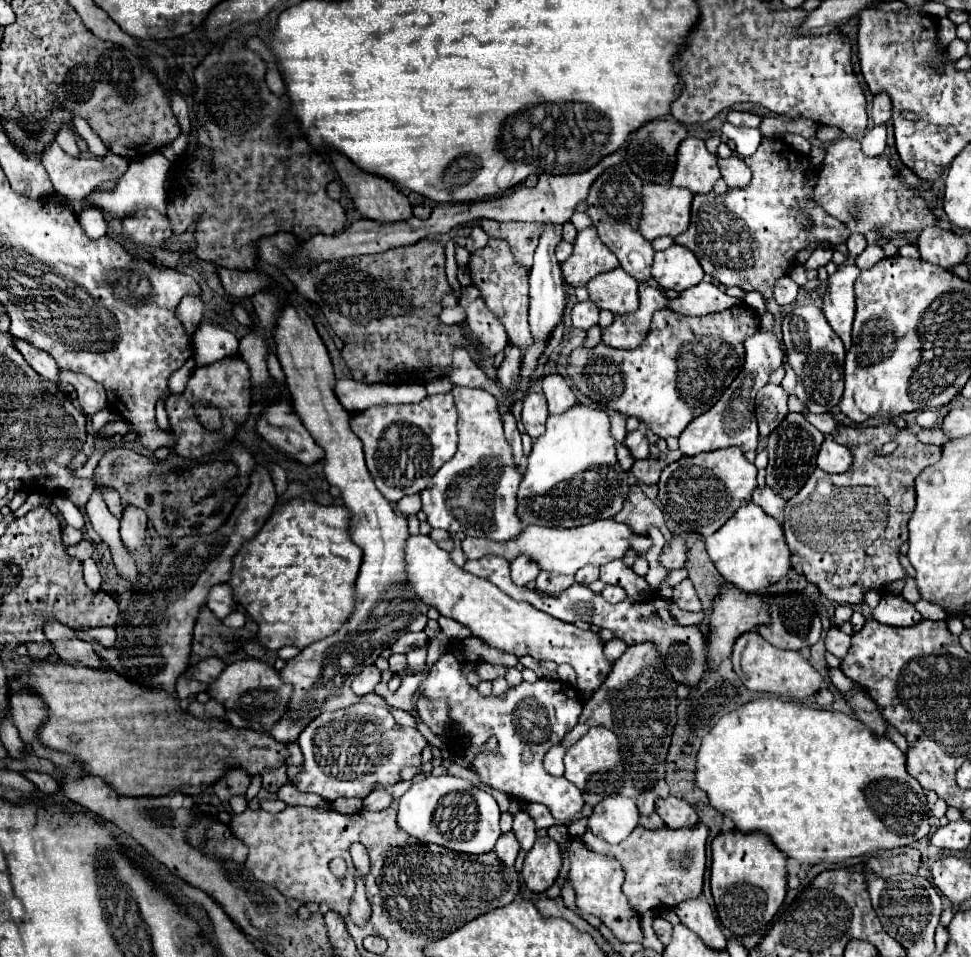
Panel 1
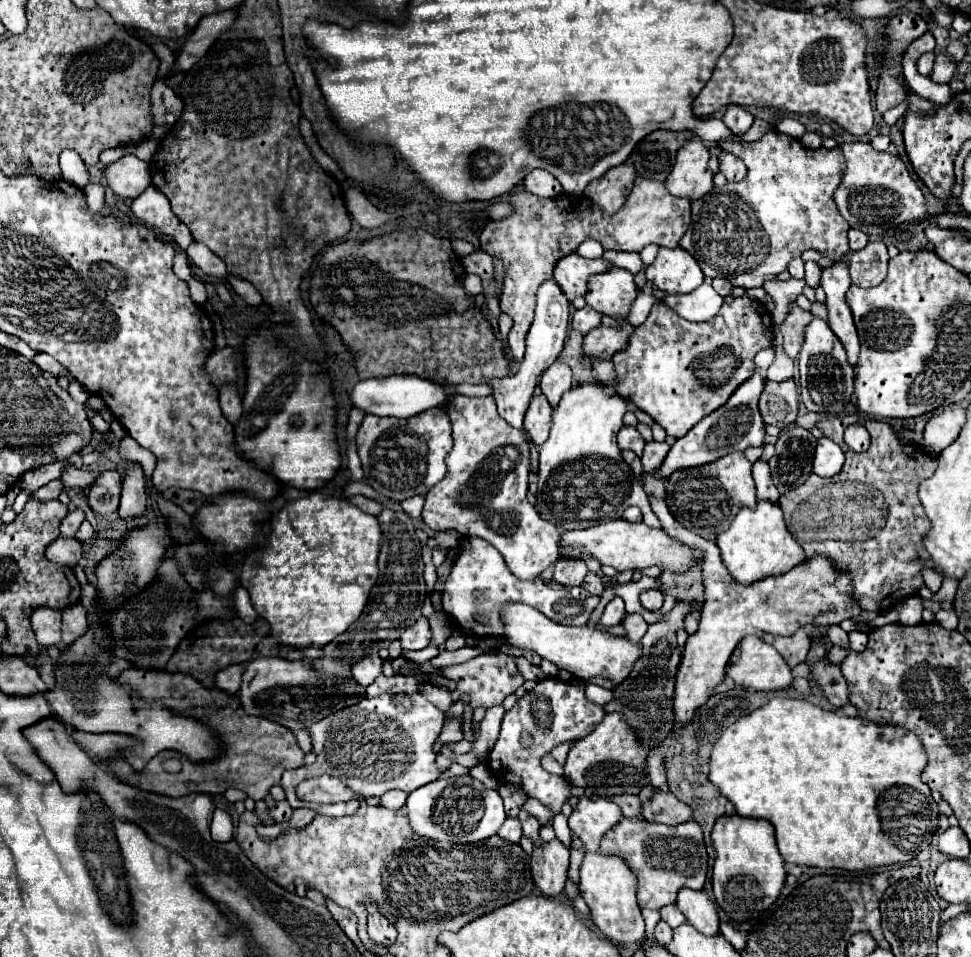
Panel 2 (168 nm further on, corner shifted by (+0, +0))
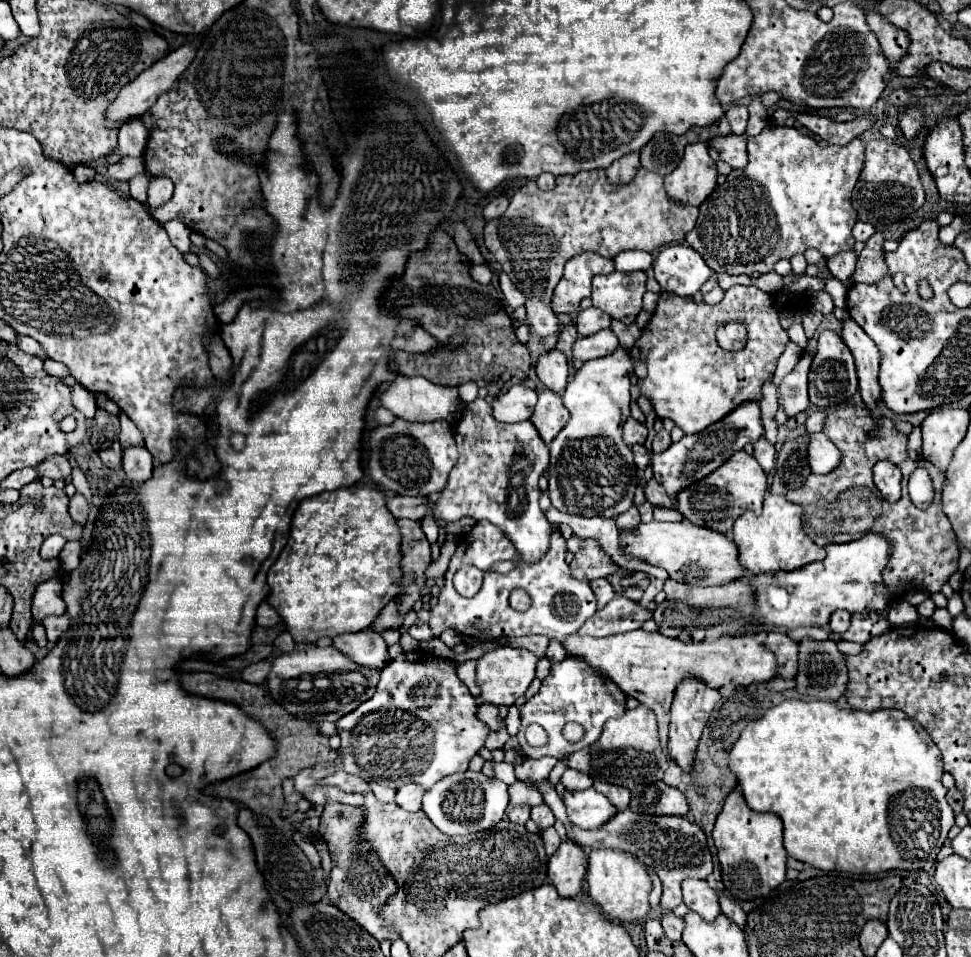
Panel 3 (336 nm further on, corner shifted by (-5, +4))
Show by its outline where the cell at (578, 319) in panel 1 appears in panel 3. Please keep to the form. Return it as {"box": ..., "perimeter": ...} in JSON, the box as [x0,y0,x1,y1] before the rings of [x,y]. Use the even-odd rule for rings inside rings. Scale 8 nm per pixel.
{"box":[577,306,611,336],"perimeter":[[[593,306],[587,310],[581,310],[577,316],[577,330],[581,336],[591,336],[599,330],[609,328],[609,324],[611,324],[611,318]]]}

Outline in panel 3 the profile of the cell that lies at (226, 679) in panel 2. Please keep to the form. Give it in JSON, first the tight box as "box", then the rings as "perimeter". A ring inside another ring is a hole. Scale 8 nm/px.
{"box":[241,660,271,684],"perimeter":[[[263,660],[263,662],[257,662],[257,664],[251,664],[247,666],[243,672],[241,672],[241,678],[245,682],[251,682],[251,684],[263,684],[267,680],[267,674],[271,670],[271,662],[269,660]]]}

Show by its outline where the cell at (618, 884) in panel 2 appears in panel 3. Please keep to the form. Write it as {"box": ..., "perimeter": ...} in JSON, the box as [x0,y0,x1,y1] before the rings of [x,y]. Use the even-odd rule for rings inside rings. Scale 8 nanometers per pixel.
{"box":[587,850,653,922],"perimeter":[[[591,850],[589,854],[589,870],[587,870],[587,884],[589,896],[601,910],[617,922],[637,922],[645,920],[651,906],[649,906],[649,892],[653,888],[651,876],[647,874],[645,866],[631,854],[621,850]]]}

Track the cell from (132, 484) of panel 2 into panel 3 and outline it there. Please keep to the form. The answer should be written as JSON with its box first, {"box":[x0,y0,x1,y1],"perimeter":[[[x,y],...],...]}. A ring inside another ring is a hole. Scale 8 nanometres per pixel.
{"box":[123,446,153,482],"perimeter":[[[127,446],[123,448],[123,470],[131,482],[145,482],[151,478],[153,462],[151,454],[145,446]]]}

